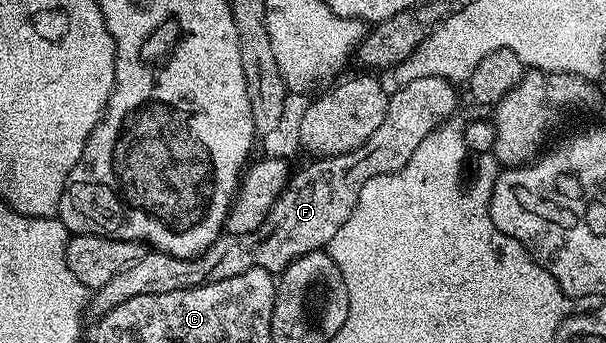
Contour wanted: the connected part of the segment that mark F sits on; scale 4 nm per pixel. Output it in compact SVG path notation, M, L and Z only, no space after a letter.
M424 76L411 82L403 82L397 87L398 91L390 94L390 103L384 112L384 120L380 120L380 128L364 140L356 148L352 148L343 154L334 154L331 158L318 158L310 160L310 163L302 171L291 177L287 187L277 200L272 204L266 218L252 232L243 234L227 234L222 232L217 240L208 249L195 255L194 258L181 258L165 254L163 250L151 249L140 260L128 264L124 269L116 272L106 284L93 291L88 302L88 314L91 319L97 320L112 308L124 304L124 300L132 300L132 296L160 296L160 292L180 292L188 288L203 286L216 280L228 280L228 276L240 276L240 272L248 272L248 268L264 268L271 272L281 272L286 269L289 262L295 262L300 256L314 254L321 248L329 247L332 236L336 234L352 216L356 208L358 194L364 188L364 184L381 174L394 174L408 162L412 152L420 146L420 140L427 138L437 126L442 125L451 117L450 114L457 104L458 98L454 95L455 83L447 78L436 76Z

